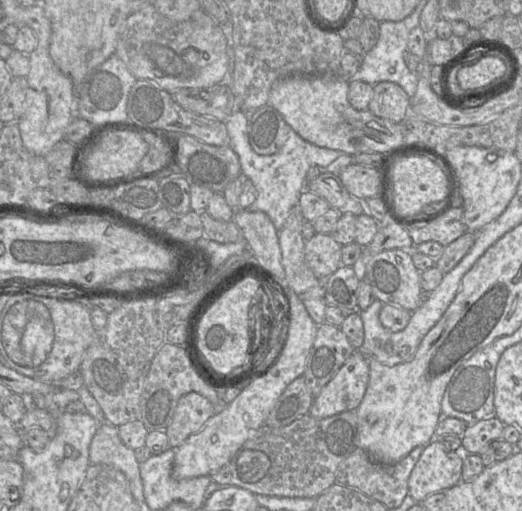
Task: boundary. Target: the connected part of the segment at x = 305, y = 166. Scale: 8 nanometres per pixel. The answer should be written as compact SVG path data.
M235 111L223 122L226 123L230 138L229 146L239 157L241 173L250 179L257 189L257 199L247 210L266 213L275 228L280 231L290 210L299 202L308 170L313 166L321 166L326 167L326 172L339 175L353 164L353 156L314 145L300 137L293 129L289 131L287 141L278 153L259 155L252 149L248 138L248 119L255 111Z

